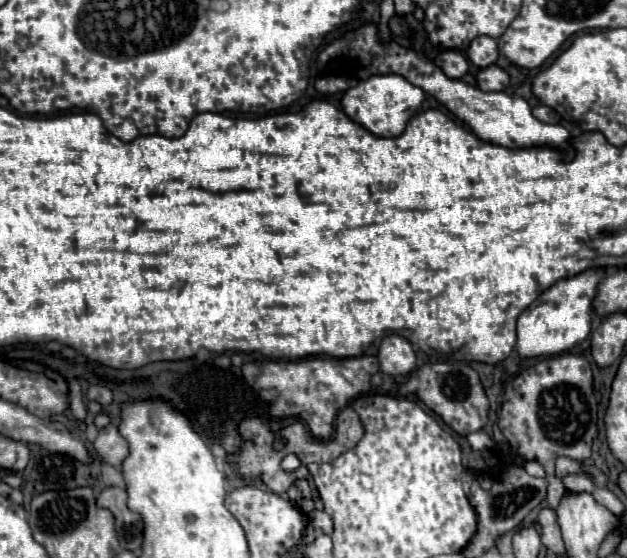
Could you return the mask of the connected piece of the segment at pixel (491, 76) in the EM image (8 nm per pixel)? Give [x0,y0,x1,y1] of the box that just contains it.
[476,64,510,90]

